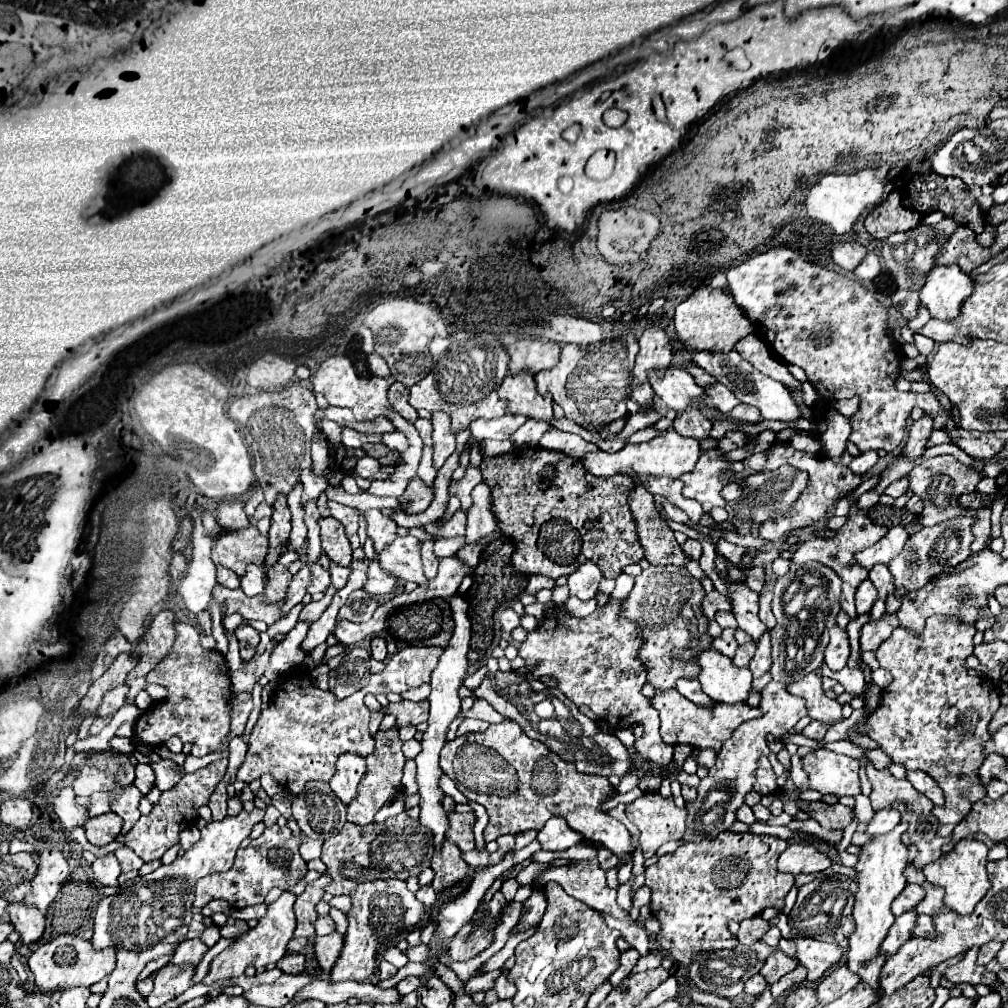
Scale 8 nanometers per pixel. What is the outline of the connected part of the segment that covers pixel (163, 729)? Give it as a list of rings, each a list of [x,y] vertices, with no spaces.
[[[175,624],[176,640],[172,650],[146,674],[146,682],[160,684],[168,690],[168,696],[154,702],[134,724],[134,742],[156,748],[170,736],[178,736],[182,742],[192,744],[194,756],[206,756],[210,752],[222,752],[228,746],[222,744],[230,730],[228,700],[232,696],[228,664],[216,650],[204,650],[198,642],[198,632],[190,624]]]

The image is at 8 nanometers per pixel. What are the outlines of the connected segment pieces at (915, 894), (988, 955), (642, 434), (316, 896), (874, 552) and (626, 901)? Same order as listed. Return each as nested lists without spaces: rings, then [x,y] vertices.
[[[908,884],[908,886],[902,890],[902,894],[894,900],[894,904],[892,904],[894,916],[900,916],[900,914],[904,914],[904,912],[908,912],[908,910],[914,910],[914,908],[918,906],[918,902],[922,902],[922,898],[924,898],[922,886],[918,886],[918,884]]]
[[[996,940],[986,942],[984,946],[980,946],[980,952],[978,952],[978,964],[980,964],[980,966],[986,966],[986,964],[996,956],[996,952],[1000,950],[1000,946],[1002,946],[1002,942],[996,942]]]
[[[651,425],[643,430],[640,430],[634,434],[632,434],[628,438],[628,443],[637,444],[643,443],[651,440],[655,436],[657,436],[659,432],[654,428],[654,425]]]
[[[320,876],[318,880],[310,882],[306,890],[296,898],[294,910],[296,910],[296,930],[294,936],[312,938],[314,936],[314,922],[318,918],[316,904],[320,902],[324,888],[330,884],[330,876]]]
[[[894,526],[880,542],[862,552],[856,552],[856,560],[866,570],[870,570],[878,562],[888,564],[894,556],[898,556],[898,552],[902,552],[906,540],[908,540],[908,530],[904,526]]]
[[[630,878],[630,882],[626,882],[624,886],[618,888],[618,904],[620,904],[622,910],[628,910],[632,906],[632,902],[630,902],[630,884],[632,884],[632,878]]]

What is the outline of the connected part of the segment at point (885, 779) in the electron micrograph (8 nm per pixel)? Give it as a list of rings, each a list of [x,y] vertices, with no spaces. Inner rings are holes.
[[[872,764],[866,766],[866,774],[868,774],[868,780],[872,782],[872,794],[870,794],[870,800],[872,800],[872,808],[878,812],[878,810],[884,810],[884,808],[898,808],[900,814],[902,814],[902,822],[908,824],[908,832],[906,832],[906,846],[916,846],[918,848],[918,858],[912,860],[914,868],[916,870],[922,870],[924,864],[936,860],[942,852],[942,844],[950,842],[950,838],[940,838],[940,844],[932,844],[932,840],[936,838],[936,832],[938,832],[938,820],[934,820],[932,816],[932,808],[934,804],[930,804],[930,800],[926,800],[926,796],[922,796],[920,792],[914,790],[914,786],[908,782],[908,780],[898,780],[894,778],[888,770],[876,770]]]

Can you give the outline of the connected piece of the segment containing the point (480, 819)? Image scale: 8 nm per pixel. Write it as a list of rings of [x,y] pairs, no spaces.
[[[468,801],[468,804],[471,806],[472,810],[476,814],[476,822],[474,823],[474,836],[475,836],[475,843],[476,843],[476,848],[478,850],[484,850],[484,840],[482,840],[483,836],[483,831],[488,824],[488,815],[486,812],[486,809],[478,804],[477,802],[474,801]]]

